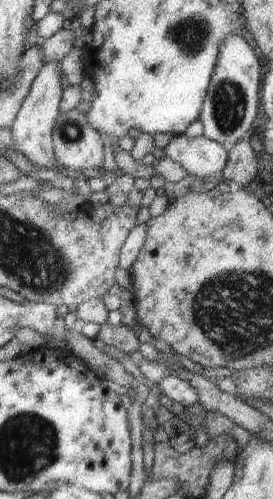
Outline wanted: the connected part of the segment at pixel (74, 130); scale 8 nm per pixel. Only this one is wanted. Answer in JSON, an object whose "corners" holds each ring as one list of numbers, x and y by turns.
{"corners":[[78,109,64,112,55,127,53,135,55,140,56,154,62,165,85,173,97,173,107,159,107,147,101,137,99,129,93,127,89,121,88,113,80,113]]}

